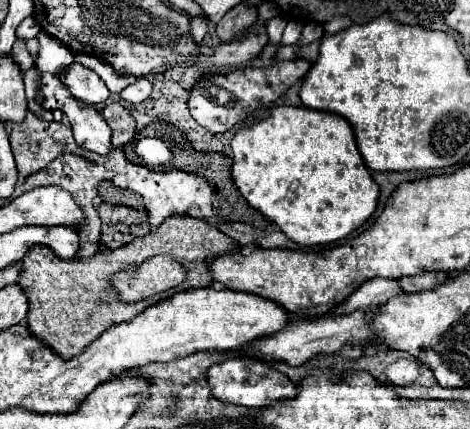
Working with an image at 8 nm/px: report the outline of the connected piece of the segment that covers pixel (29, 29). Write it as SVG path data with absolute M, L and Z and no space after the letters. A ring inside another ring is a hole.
M27 17L27 19L23 19L21 23L19 23L19 27L17 27L17 37L19 39L33 39L33 37L37 37L37 33L41 31L41 27L39 27L39 23L33 19L33 17Z

